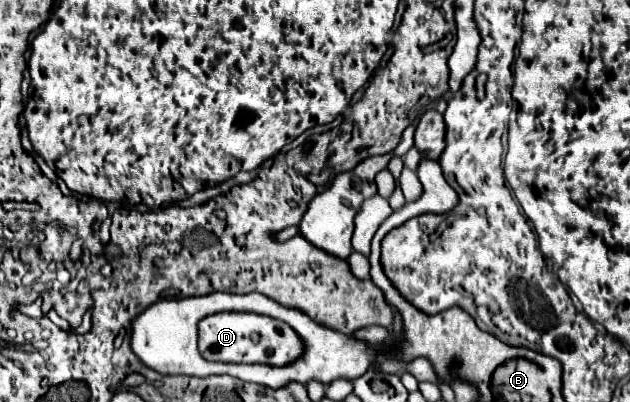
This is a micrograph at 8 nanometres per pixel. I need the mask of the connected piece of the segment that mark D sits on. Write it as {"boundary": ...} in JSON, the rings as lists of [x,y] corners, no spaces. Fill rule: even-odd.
{"boundary":[[[219,312],[203,318],[199,322],[199,352],[205,360],[235,362],[235,364],[271,364],[287,366],[299,360],[305,344],[301,336],[285,322],[271,316],[251,314],[251,312]],[[251,334],[261,334],[259,342],[253,342]]]}

